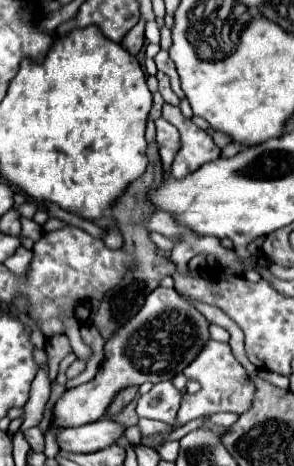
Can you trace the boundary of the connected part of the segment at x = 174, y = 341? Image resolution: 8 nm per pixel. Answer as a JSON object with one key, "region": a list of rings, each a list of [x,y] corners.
{"region":[[[159,286],[153,290],[139,314],[127,320],[113,336],[105,342],[105,360],[99,366],[95,378],[73,390],[67,390],[55,404],[55,426],[69,428],[79,424],[89,424],[107,412],[113,398],[129,388],[141,386],[143,382],[163,382],[173,380],[181,374],[209,342],[209,320],[173,288]]]}

